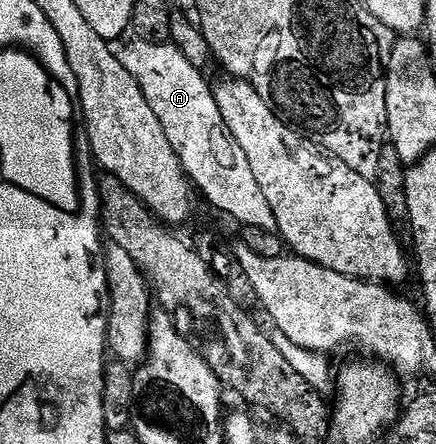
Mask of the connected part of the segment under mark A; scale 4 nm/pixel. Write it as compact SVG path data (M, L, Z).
M131 39L121 49L119 58L125 71L129 71L129 75L137 79L141 91L145 91L145 99L149 99L149 107L153 107L153 115L161 119L161 127L165 127L165 135L175 148L183 172L191 178L194 188L202 196L203 193L207 196L213 208L240 221L240 226L278 230L273 207L269 207L261 187L257 187L257 179L249 168L249 159L245 159L245 151L237 147L237 139L233 139L225 127L212 86L207 86L204 74L170 43L158 45Z

